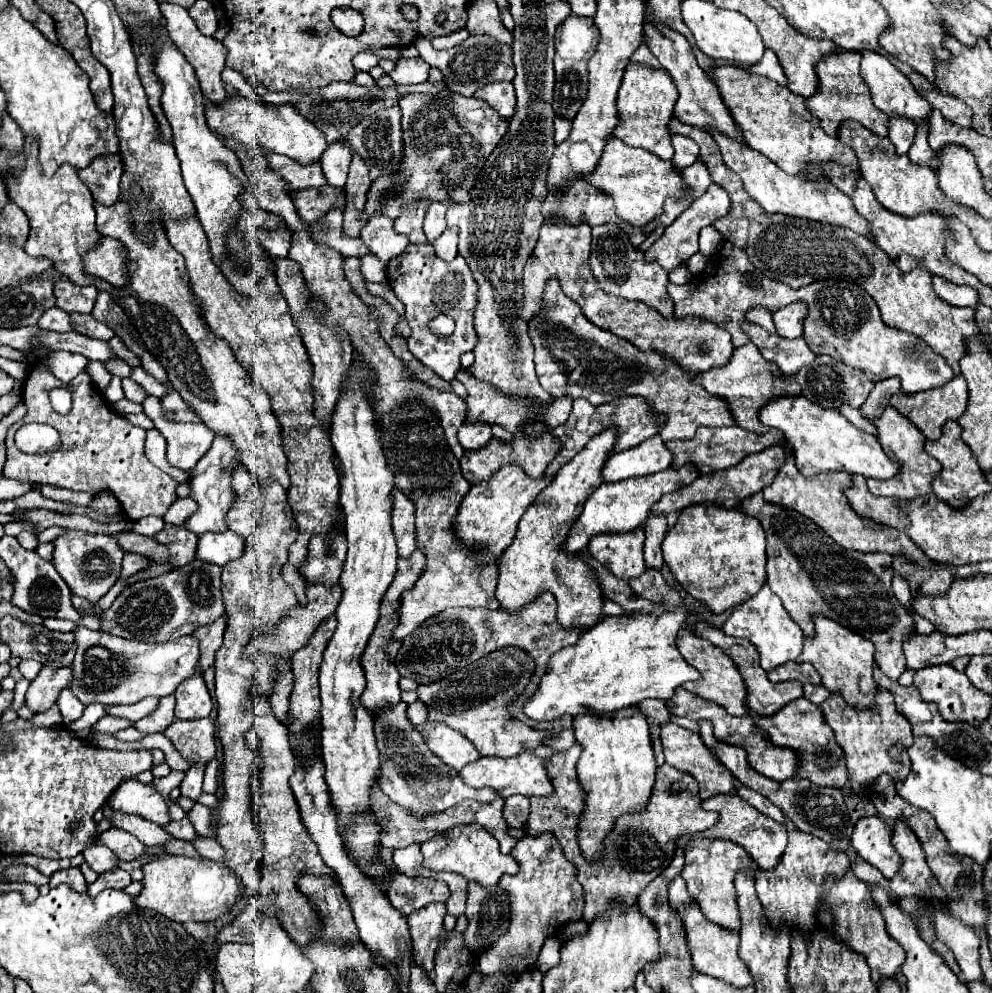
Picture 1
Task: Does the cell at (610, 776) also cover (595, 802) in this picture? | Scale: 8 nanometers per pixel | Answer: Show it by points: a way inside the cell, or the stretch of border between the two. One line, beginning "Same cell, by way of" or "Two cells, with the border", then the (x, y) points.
Same cell, by way of (599, 789)

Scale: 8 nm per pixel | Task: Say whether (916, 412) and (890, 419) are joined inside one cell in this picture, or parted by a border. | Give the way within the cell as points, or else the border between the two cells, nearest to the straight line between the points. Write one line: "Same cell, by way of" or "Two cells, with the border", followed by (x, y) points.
Two cells, with the border (902, 414), (905, 415), (905, 418), (908, 418), (914, 425), (916, 425), (917, 430), (920, 430), (921, 434), (924, 434), (925, 439)

